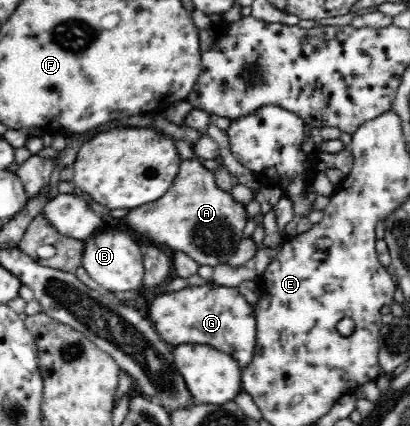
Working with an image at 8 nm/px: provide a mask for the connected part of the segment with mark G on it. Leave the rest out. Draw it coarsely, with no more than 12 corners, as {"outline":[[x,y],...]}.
{"outline":[[197,285],[146,308],[170,346],[207,344],[241,368],[254,307],[237,287]]}

